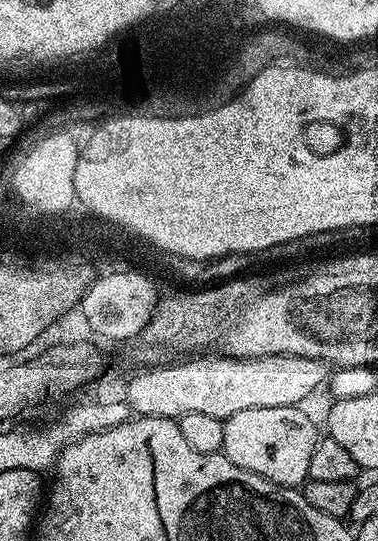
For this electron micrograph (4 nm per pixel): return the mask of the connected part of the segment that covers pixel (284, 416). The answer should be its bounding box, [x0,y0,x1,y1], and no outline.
[223,406,318,487]

